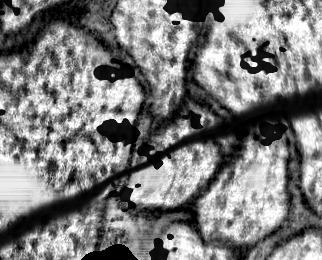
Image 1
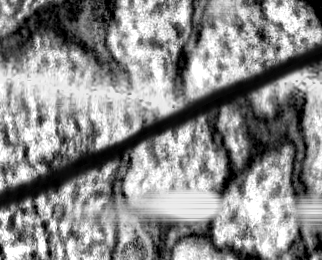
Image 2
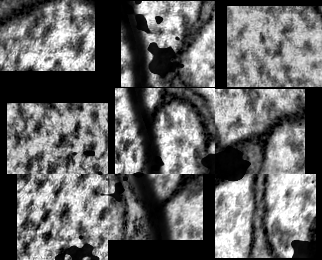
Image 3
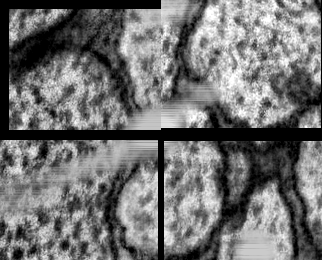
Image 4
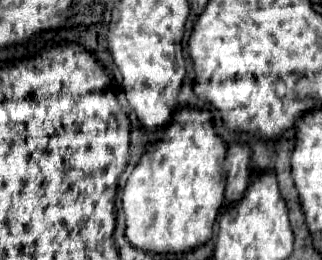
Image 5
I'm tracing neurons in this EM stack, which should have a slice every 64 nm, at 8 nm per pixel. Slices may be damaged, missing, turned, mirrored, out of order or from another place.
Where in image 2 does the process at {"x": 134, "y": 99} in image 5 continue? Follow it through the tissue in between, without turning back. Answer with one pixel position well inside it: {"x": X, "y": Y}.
{"x": 153, "y": 20}

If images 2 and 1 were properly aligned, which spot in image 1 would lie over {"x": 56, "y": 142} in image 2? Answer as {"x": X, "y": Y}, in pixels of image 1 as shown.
{"x": 48, "y": 138}

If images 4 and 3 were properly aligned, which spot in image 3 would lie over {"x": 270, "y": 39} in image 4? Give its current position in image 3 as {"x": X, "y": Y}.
{"x": 272, "y": 60}

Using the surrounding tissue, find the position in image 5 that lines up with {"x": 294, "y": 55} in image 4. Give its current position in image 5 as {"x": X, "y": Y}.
{"x": 295, "y": 58}

